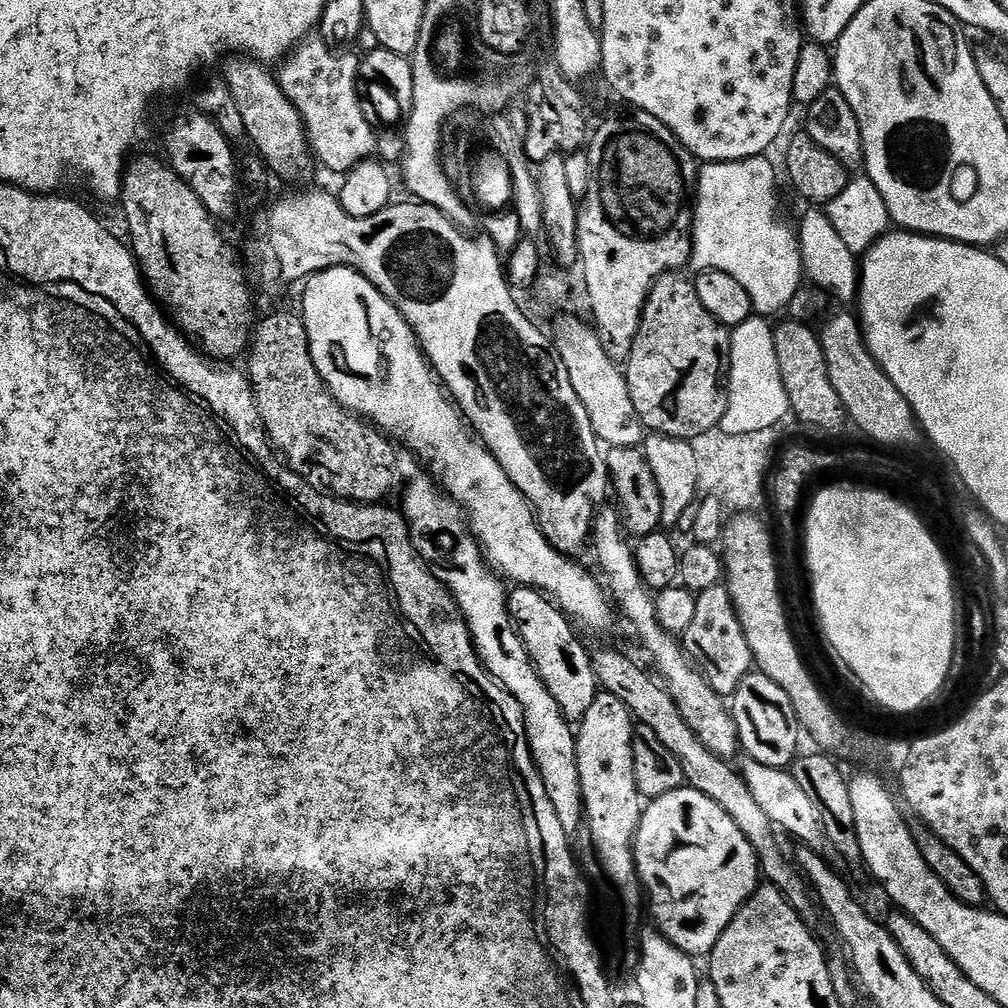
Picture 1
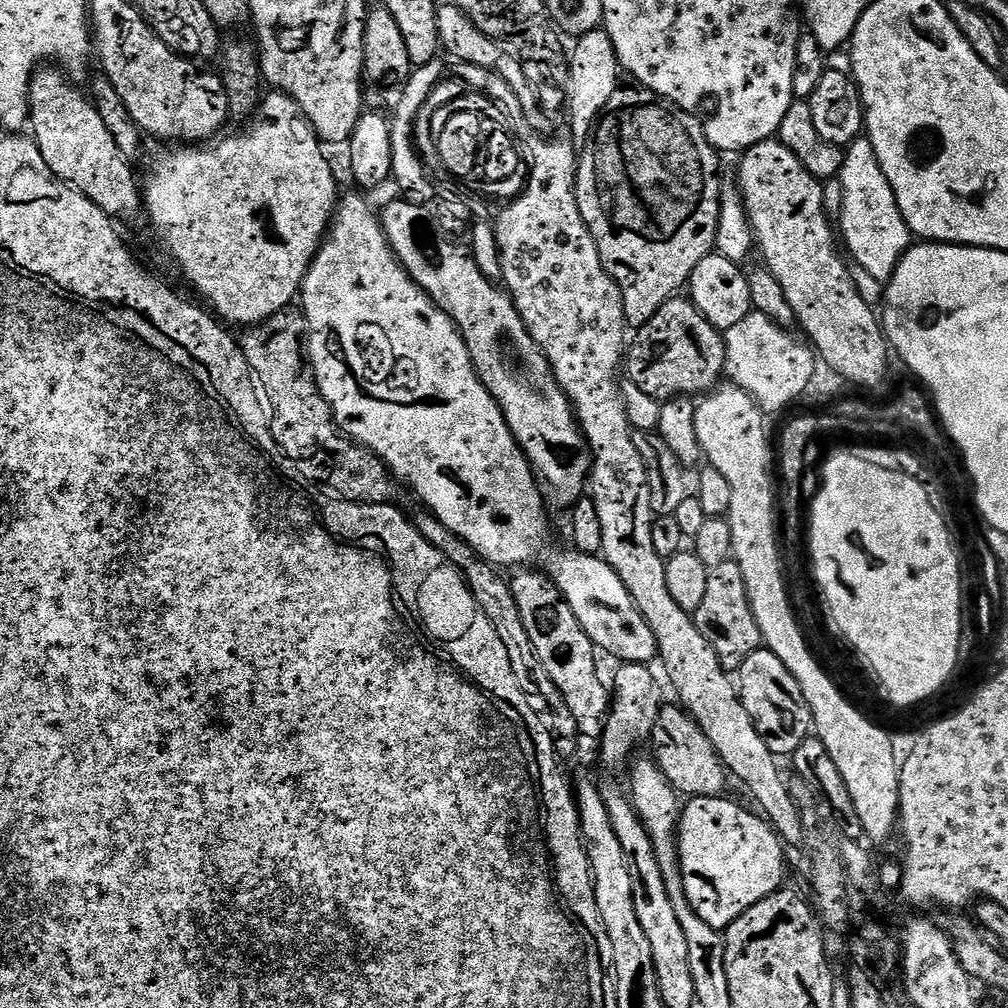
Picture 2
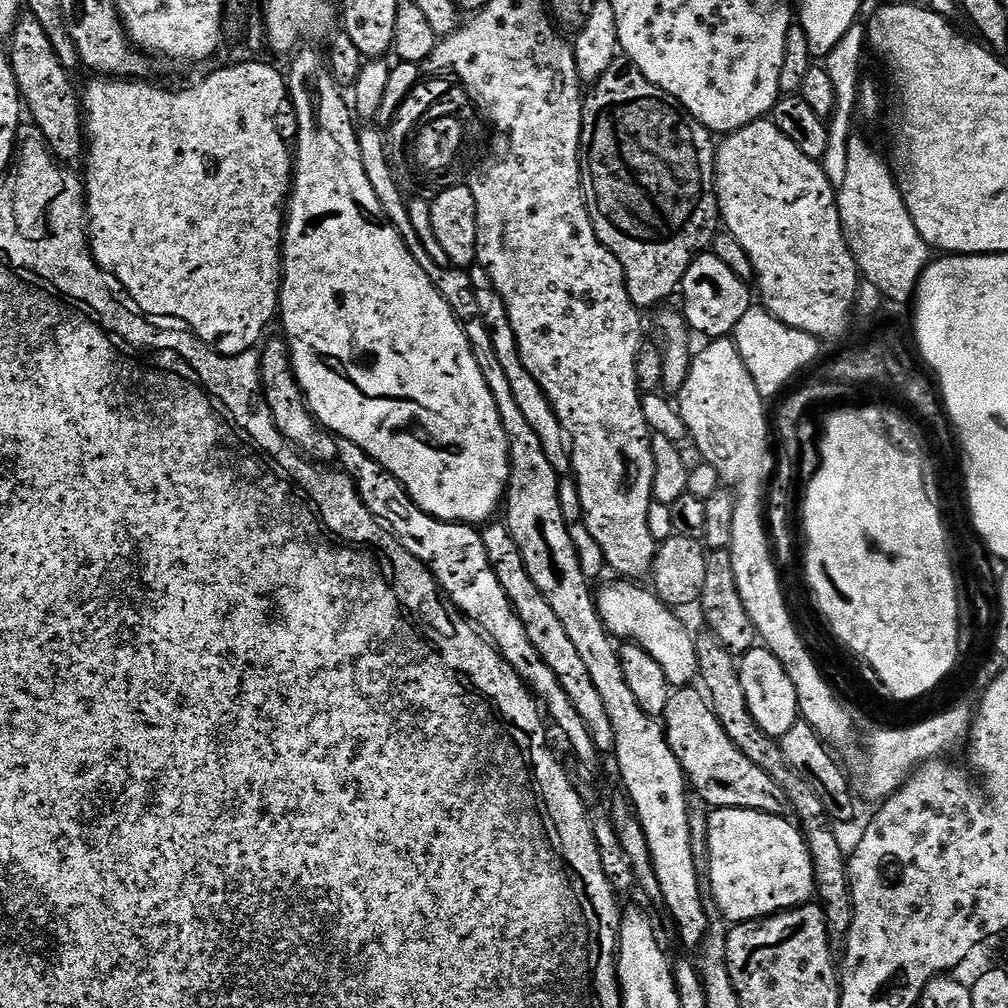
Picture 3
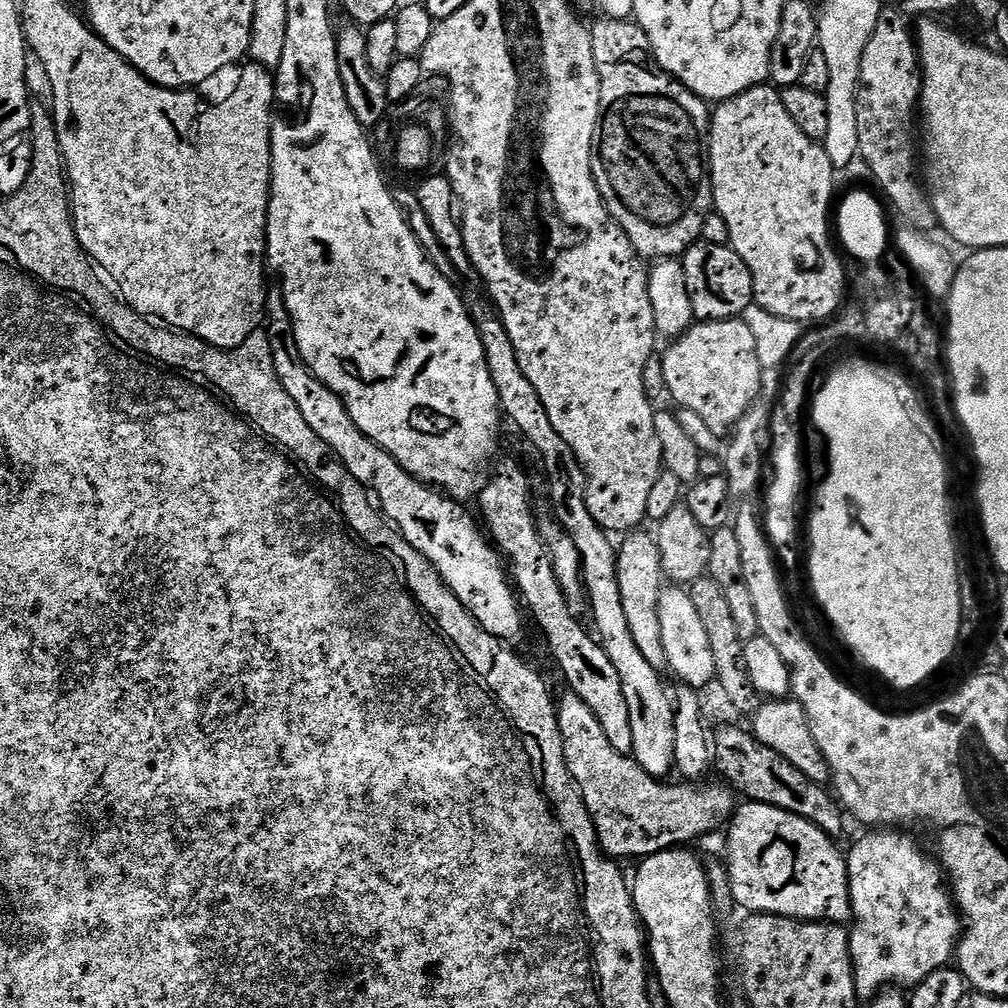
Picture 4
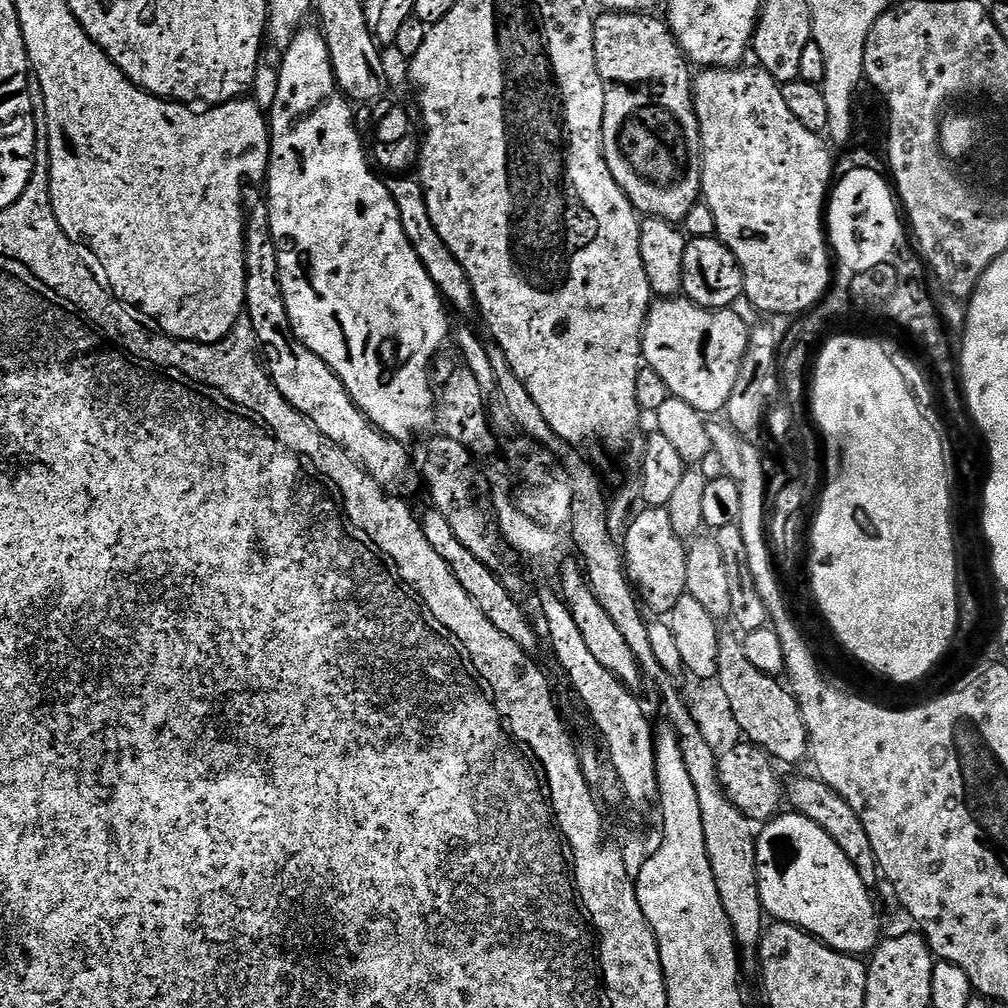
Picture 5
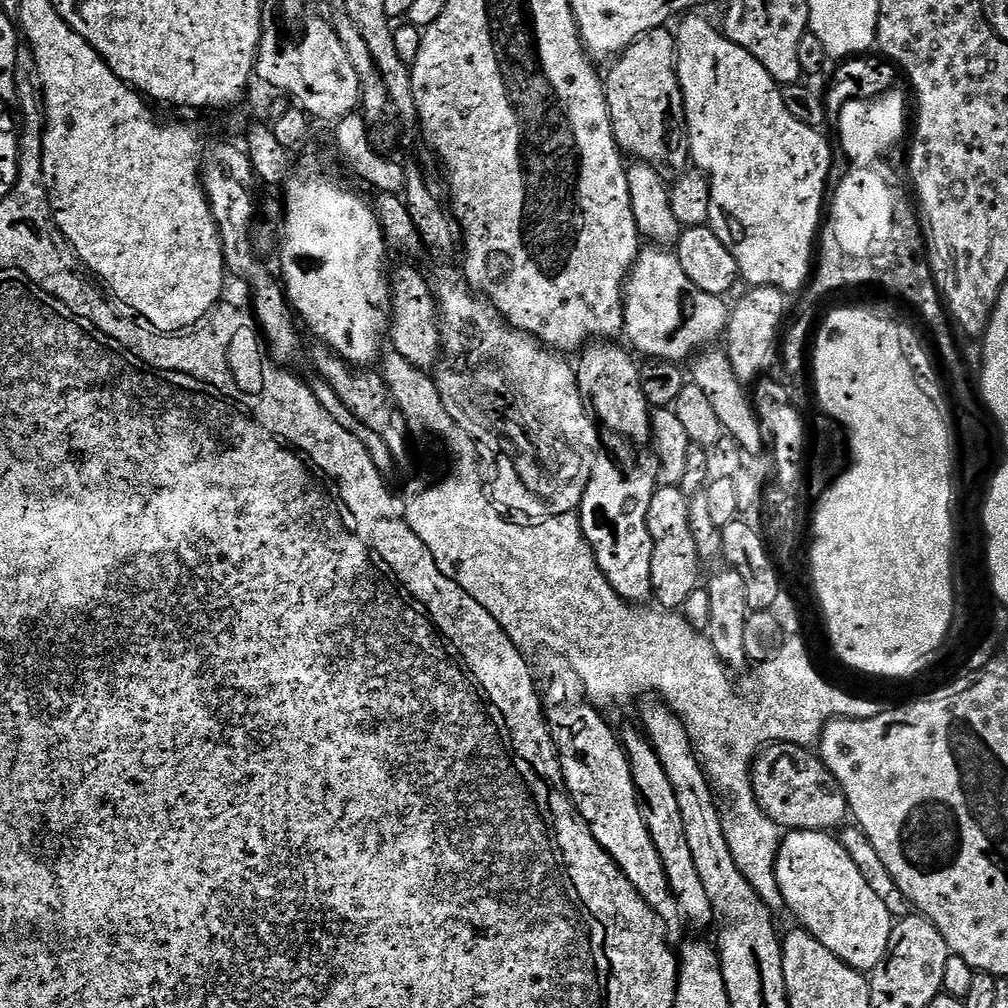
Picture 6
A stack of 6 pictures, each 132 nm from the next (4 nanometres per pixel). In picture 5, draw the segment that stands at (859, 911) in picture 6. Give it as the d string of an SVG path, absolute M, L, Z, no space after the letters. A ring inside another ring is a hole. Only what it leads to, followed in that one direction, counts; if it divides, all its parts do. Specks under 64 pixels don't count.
M795 810L786 812L773 816L759 829L756 837L757 882L765 913L773 921L793 924L795 928L809 932L817 940L830 945L835 952L844 952L847 956L857 958L871 953L880 943L882 933L880 920L876 917L876 904L868 893L871 892L869 885L865 884L858 870L854 870L850 858L846 858L838 842L834 842L834 838L830 838L822 826L810 822L810 818L801 816Z

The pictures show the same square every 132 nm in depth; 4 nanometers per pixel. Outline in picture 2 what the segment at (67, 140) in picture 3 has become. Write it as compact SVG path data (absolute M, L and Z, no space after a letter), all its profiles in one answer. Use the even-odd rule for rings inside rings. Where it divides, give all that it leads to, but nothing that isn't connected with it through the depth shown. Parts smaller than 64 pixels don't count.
M52 64L41 65L32 73L28 87L28 122L30 128L32 124L30 130L39 153L47 168L61 183L68 183L78 189L113 220L130 220L142 210L142 192L138 180L136 184L131 168L133 165L120 152L94 102L84 92L82 94L74 88L65 76L67 75L59 67Z

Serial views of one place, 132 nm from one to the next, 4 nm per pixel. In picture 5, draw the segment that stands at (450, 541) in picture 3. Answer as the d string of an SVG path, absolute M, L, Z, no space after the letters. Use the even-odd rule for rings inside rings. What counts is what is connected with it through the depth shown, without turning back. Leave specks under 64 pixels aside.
M260 202L253 212L251 209L247 213L244 226L244 257L246 258L246 302L244 303L246 319L252 324L259 355L267 367L269 376L272 377L278 394L282 394L282 398L286 398L290 406L298 409L322 436L329 436L339 448L346 450L350 459L363 472L370 474L370 478L374 478L374 482L378 482L380 488L393 490L392 488L398 487L407 478L408 468L410 472L414 464L410 448L404 445L407 443L395 436L387 436L378 426L374 426L374 422L370 422L370 418L366 418L366 414L362 414L362 410L352 401L346 386L342 386L338 374L334 374L334 370L330 370L330 366L326 366L326 362L322 362L322 358L318 358L318 354L310 351L294 334L290 314L282 298L282 286L278 278L278 254L274 246L274 234L270 234L270 214L267 203Z

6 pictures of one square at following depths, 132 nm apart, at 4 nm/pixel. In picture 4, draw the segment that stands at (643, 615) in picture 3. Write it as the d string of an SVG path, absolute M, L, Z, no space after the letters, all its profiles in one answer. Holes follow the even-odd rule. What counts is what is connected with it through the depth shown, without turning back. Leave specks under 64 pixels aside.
M665 586L660 589L658 618L662 622L662 646L666 646L666 658L670 672L680 679L681 685L697 690L716 680L709 637L702 626L697 607L691 602L689 589L684 586Z

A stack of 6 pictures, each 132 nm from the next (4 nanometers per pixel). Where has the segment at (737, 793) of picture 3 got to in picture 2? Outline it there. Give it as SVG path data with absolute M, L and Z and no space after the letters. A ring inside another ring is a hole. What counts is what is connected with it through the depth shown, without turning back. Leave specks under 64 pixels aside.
M665 703L657 711L656 724L650 729L654 759L662 774L670 782L670 786L681 797L719 796L725 790L730 773L720 760L720 755L714 750L710 738L700 728L691 713L679 703Z

